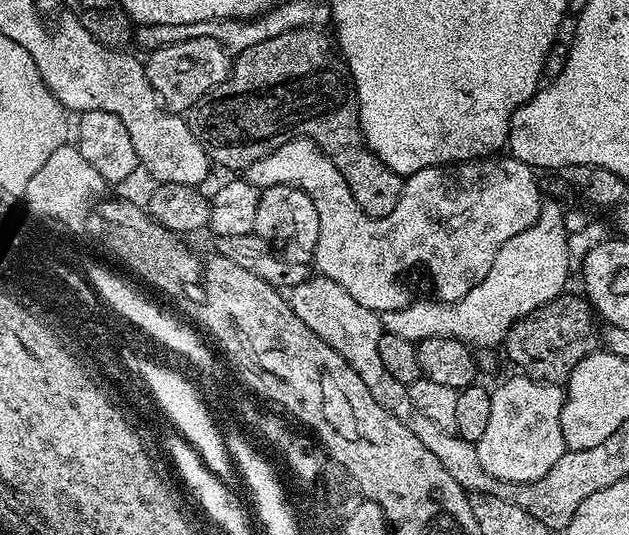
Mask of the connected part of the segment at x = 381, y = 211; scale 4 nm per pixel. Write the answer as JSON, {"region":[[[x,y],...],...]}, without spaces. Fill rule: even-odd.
{"region":[[[319,27],[292,29],[236,54],[226,82],[214,86],[187,113],[188,129],[213,165],[240,170],[300,136],[313,140],[346,178],[354,202],[367,216],[379,218],[398,206],[405,177],[368,149],[352,75],[326,32]]]}

